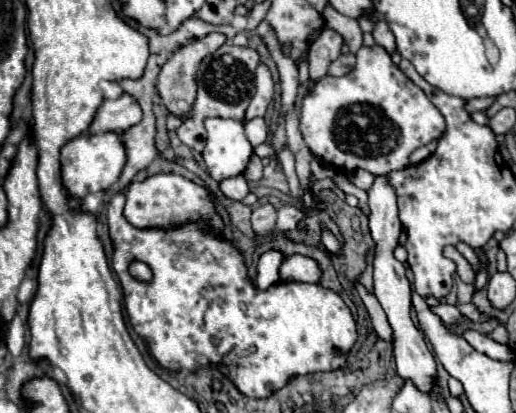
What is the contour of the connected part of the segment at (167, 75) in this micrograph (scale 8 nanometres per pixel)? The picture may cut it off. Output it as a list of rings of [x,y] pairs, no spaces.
[[[208,34],[196,42],[190,42],[190,44],[184,44],[162,68],[160,76],[158,76],[158,82],[156,82],[156,88],[160,92],[160,96],[164,98],[164,104],[168,108],[168,112],[176,114],[176,116],[186,116],[194,104],[194,98],[196,98],[196,70],[198,70],[198,64],[204,56],[212,54],[214,50],[218,50],[222,44],[226,42],[226,38],[222,34]]]

